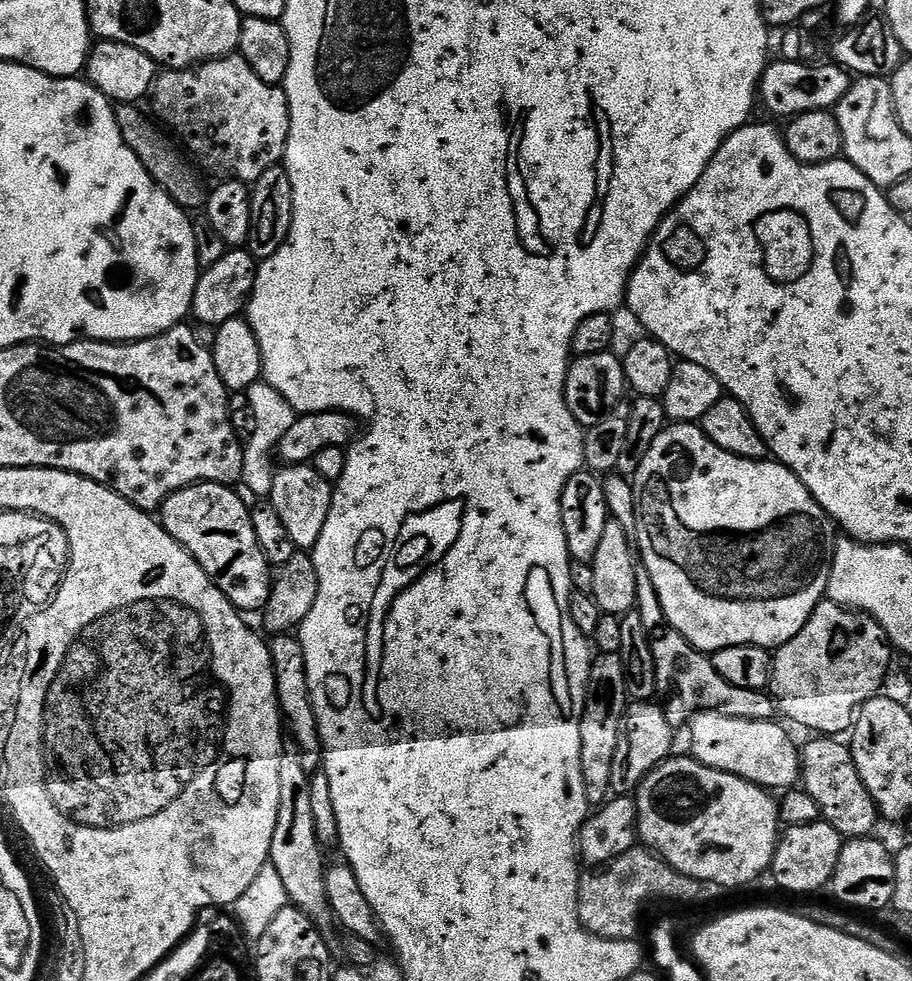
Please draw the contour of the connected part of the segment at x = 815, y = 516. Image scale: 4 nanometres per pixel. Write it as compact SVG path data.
M672 422L661 430L658 438L654 438L650 450L646 450L636 475L631 477L630 483L636 503L634 544L638 549L639 559L642 561L643 568L650 574L650 582L654 582L654 590L658 590L658 602L666 614L668 624L674 626L674 630L678 630L678 634L682 634L682 638L686 638L686 642L695 646L699 652L711 654L718 650L726 650L730 646L778 649L786 642L790 642L790 638L794 638L802 630L802 626L806 626L806 622L812 617L820 601L825 599L838 532L822 510L822 506L818 506L810 490L806 490L803 482L785 464L772 458L762 460L738 458L722 450L722 446L714 446L714 442L706 438L699 423Z

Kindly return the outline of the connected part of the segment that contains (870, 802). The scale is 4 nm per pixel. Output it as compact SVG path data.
M823 734L800 748L800 771L803 791L818 802L823 823L834 826L841 838L863 840L871 837L878 821L878 809L870 790L862 782L854 766L851 747L843 739Z

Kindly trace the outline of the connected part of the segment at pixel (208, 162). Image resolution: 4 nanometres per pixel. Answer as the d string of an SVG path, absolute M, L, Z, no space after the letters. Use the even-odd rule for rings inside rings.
M239 54L206 60L203 64L193 64L190 68L161 71L152 86L151 100L152 108L156 111L155 119L168 132L177 132L181 142L188 147L187 155L210 175L220 176L216 178L221 181L239 180L241 184L251 185L262 178L266 170L277 167L284 159L290 130L288 99L284 89L262 82L262 78L258 78L258 74L250 70L248 63Z

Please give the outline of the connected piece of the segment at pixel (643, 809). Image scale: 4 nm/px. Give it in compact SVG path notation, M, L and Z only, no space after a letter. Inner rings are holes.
M673 755L663 760L641 782L634 793L638 836L655 855L663 858L674 870L695 880L714 882L722 890L752 884L772 867L777 843L782 835L780 805L769 789L722 770L699 764L691 755Z

